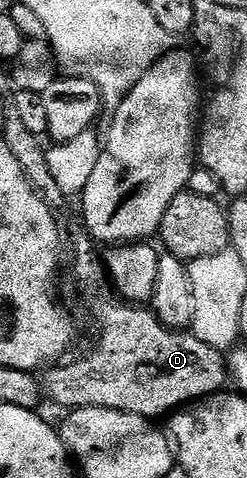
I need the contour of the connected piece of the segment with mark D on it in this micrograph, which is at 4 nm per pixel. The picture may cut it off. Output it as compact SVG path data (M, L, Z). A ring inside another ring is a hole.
M88 236L78 240L73 278L83 289L101 294L93 302L93 314L101 318L101 335L90 354L66 366L57 364L44 371L44 397L64 408L102 406L157 420L160 414L172 415L218 393L224 387L221 385L227 382L226 355L203 344L203 340L191 332L163 326L153 311L144 305L124 300L109 302L105 295L111 290L109 276L102 255L97 255L93 246L94 239Z

